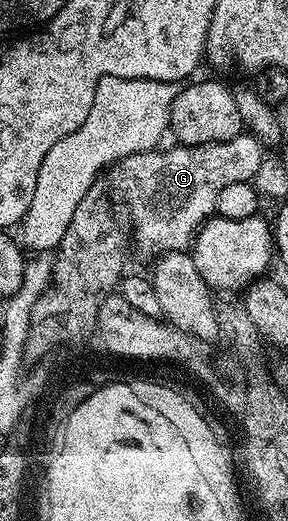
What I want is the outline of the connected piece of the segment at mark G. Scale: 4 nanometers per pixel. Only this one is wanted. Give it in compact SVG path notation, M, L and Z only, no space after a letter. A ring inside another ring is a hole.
M241 135L229 141L219 141L209 145L189 145L176 149L157 148L147 153L132 153L111 166L112 181L110 189L115 200L128 208L128 217L132 220L130 237L144 253L159 255L178 253L191 246L197 231L209 217L216 213L218 191L224 190L230 183L252 181L258 167L266 160L265 146L251 135Z

